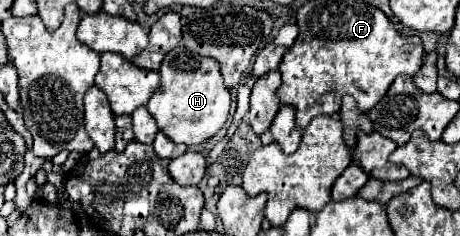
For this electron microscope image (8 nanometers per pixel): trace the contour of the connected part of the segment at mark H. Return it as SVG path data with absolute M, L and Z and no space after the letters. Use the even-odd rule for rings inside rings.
M185 46L171 50L159 68L161 82L155 88L155 94L149 98L147 110L155 118L161 132L173 142L183 142L187 146L205 142L215 136L219 128L227 122L231 94L223 82L219 62L213 58L189 52Z

